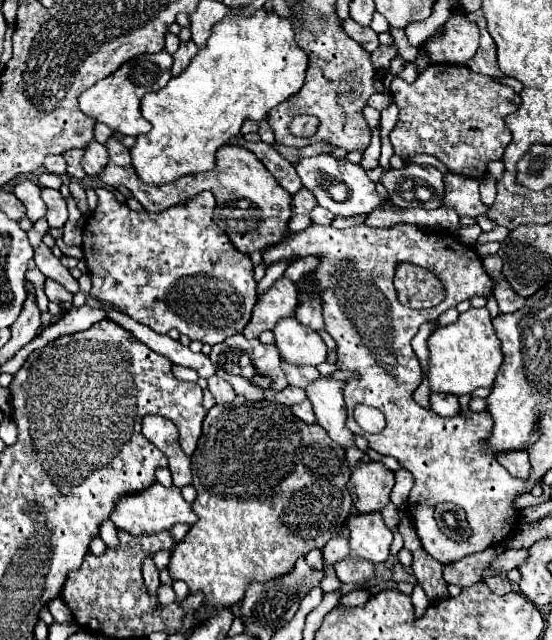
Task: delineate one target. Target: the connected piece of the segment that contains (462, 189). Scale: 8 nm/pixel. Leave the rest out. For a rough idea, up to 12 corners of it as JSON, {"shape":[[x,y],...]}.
{"shape":[[444,174],[442,206],[480,216],[478,180]]}

